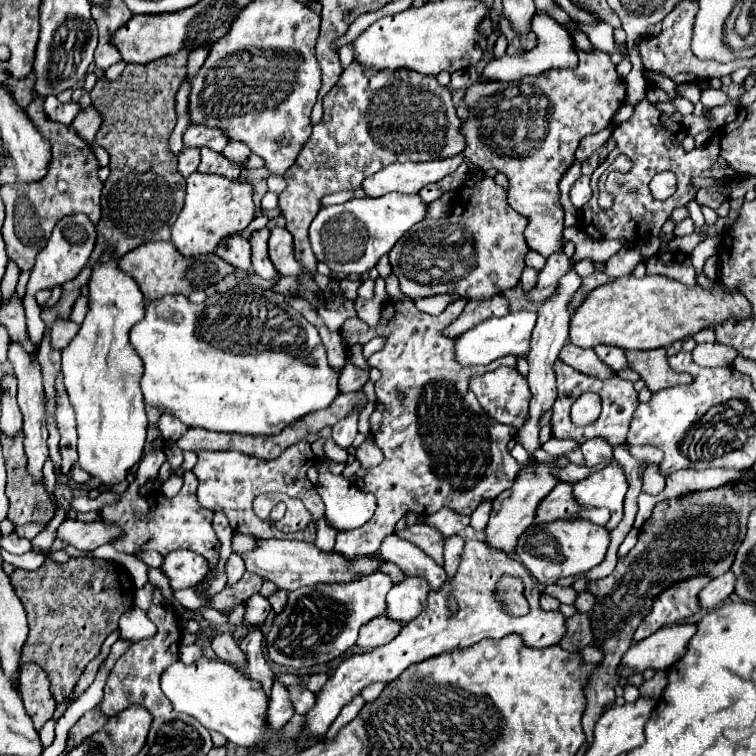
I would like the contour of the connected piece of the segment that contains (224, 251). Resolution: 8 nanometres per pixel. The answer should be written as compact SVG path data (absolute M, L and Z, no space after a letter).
M232 236L226 246L216 248L216 254L238 270L250 270L252 266L252 246L248 244L248 238Z

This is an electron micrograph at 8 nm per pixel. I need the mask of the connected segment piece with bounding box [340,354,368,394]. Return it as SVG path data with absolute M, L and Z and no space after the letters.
M346 354L346 364L340 372L340 392L348 394L348 392L356 392L362 390L364 382L368 380L368 374L364 370L360 370L358 366L354 366Z

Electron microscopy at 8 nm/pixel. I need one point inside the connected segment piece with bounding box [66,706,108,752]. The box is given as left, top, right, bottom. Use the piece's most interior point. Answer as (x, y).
(91, 721)

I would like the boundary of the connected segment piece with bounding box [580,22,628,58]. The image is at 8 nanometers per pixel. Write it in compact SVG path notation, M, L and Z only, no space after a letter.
M600 22L600 24L594 26L594 28L584 26L584 24L580 24L580 26L582 26L582 30L586 32L586 36L590 38L590 42L592 42L598 50L608 52L610 56L616 54L616 56L620 56L620 58L628 58L626 50L620 50L620 48L614 44L614 38L612 38L612 26L610 26L610 24Z

